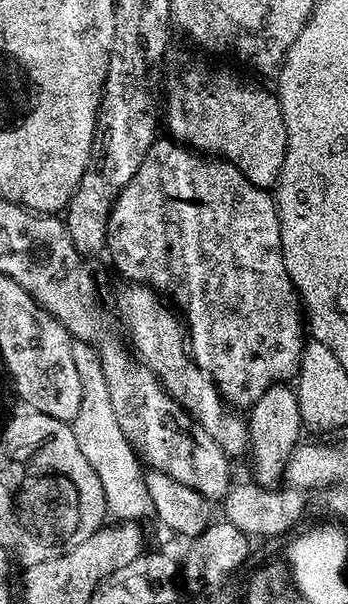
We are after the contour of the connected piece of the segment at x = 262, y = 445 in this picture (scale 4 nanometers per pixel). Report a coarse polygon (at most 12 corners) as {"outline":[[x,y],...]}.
{"outline":[[296,389],[257,398],[246,421],[254,483],[276,487],[305,432]]}

